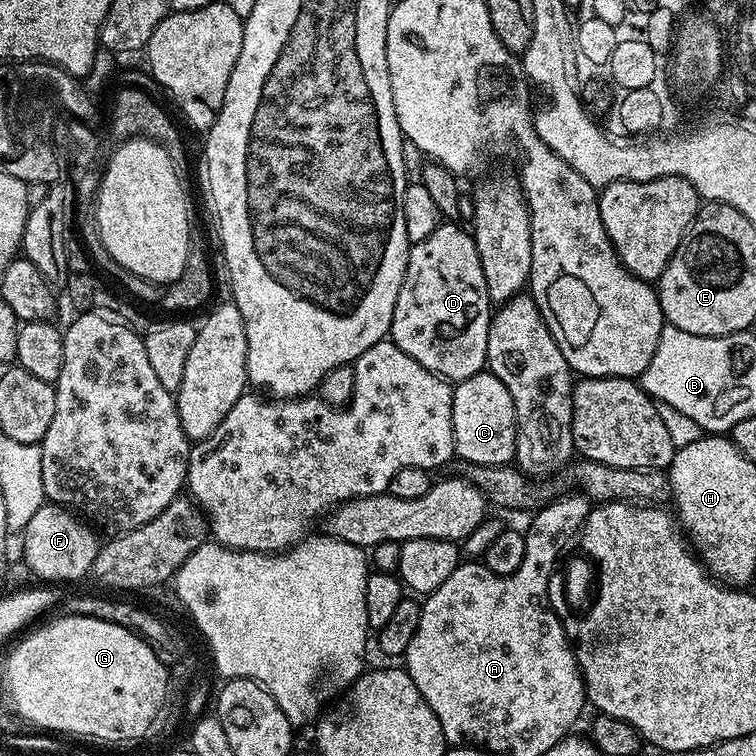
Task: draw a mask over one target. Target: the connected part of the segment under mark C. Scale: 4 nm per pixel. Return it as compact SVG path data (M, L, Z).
M482 371L452 389L452 433L455 455L465 464L511 465L516 459L516 411L510 390L494 373Z

